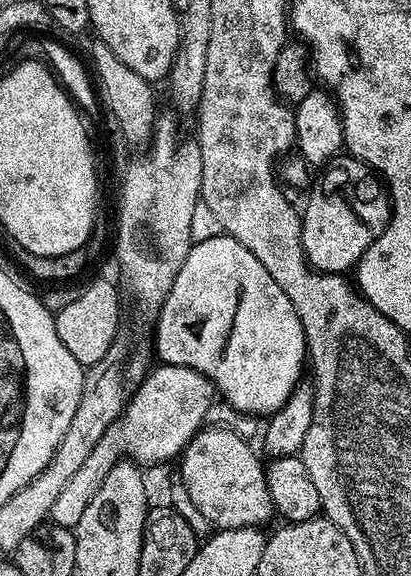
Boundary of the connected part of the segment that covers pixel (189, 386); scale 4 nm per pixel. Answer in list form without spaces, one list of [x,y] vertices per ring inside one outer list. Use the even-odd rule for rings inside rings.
[[[161,363],[159,367],[153,372],[151,369],[137,383],[141,383],[137,388],[135,385],[120,419],[108,427],[102,438],[98,438],[98,446],[90,450],[82,467],[71,476],[66,486],[62,486],[62,494],[58,494],[58,502],[54,502],[50,515],[53,525],[75,529],[78,518],[82,518],[82,510],[86,510],[90,498],[98,494],[102,478],[110,474],[119,460],[127,458],[141,466],[164,464],[172,459],[175,461],[205,425],[208,411],[214,403],[212,381],[198,370],[186,366]]]

